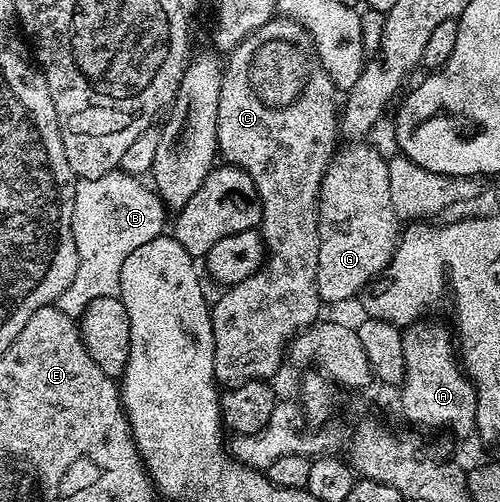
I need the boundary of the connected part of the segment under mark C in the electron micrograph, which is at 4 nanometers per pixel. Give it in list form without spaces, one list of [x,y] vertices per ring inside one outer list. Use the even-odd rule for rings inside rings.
[[[276,16],[271,19],[271,21],[265,23],[261,28],[257,28],[254,30],[249,37],[244,40],[242,44],[235,47],[234,50],[230,51],[229,57],[231,59],[226,59],[224,68],[223,68],[223,83],[221,84],[221,100],[219,101],[219,107],[217,108],[217,140],[219,141],[219,154],[222,155],[228,163],[234,164],[236,166],[240,166],[246,174],[250,174],[251,179],[253,180],[255,187],[257,188],[257,192],[259,193],[259,197],[257,199],[258,205],[263,208],[263,221],[261,223],[261,233],[263,235],[263,245],[265,247],[266,258],[263,264],[263,269],[258,270],[253,276],[249,276],[245,280],[241,280],[240,282],[228,285],[226,288],[227,291],[224,292],[223,295],[220,296],[219,299],[214,299],[213,305],[211,306],[211,323],[213,324],[213,344],[215,347],[213,348],[213,368],[215,369],[215,381],[218,383],[220,387],[230,388],[233,386],[240,386],[241,384],[245,384],[246,382],[261,382],[264,380],[274,379],[274,374],[278,372],[279,369],[282,368],[283,362],[285,364],[285,355],[288,353],[288,345],[293,338],[301,330],[310,326],[312,323],[316,321],[320,317],[319,314],[319,306],[321,307],[321,299],[319,297],[319,289],[317,288],[317,284],[315,281],[317,280],[317,268],[319,267],[319,186],[323,183],[323,173],[327,170],[327,163],[331,161],[333,155],[336,153],[337,145],[335,146],[335,134],[337,138],[337,131],[340,129],[341,122],[337,117],[337,106],[335,110],[335,98],[337,91],[335,85],[333,84],[333,80],[331,79],[331,75],[325,72],[325,68],[322,64],[319,63],[319,58],[316,56],[314,49],[311,44],[310,36],[303,30],[303,26],[301,24],[297,24],[292,18],[285,18],[282,16]]]

